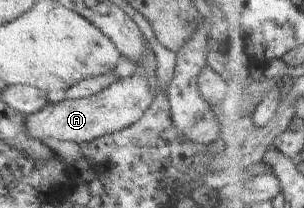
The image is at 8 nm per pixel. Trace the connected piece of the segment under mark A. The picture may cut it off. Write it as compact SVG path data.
M141 72L115 80L103 91L80 100L63 100L48 103L41 111L26 116L28 134L35 139L55 137L59 141L71 141L83 145L94 139L111 135L133 125L151 107L154 96L148 79Z

